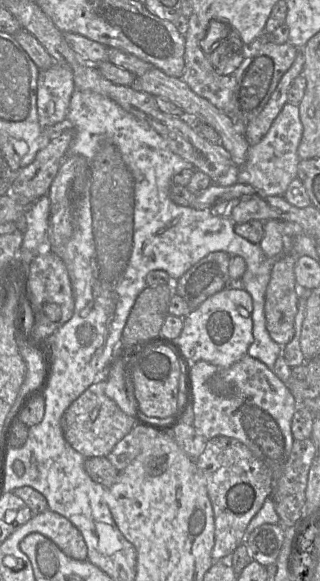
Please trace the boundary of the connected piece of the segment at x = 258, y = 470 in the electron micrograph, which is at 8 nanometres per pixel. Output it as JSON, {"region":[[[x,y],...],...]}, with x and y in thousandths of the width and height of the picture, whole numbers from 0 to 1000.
{"region":[[[678,750],[644,759],[641,773],[616,788],[616,804],[644,828],[647,849],[659,862],[672,898],[672,936],[659,950],[669,964],[725,955],[759,936],[759,923],[784,893],[816,876],[828,861],[847,855],[853,821],[838,804],[788,776],[741,756]]]}

